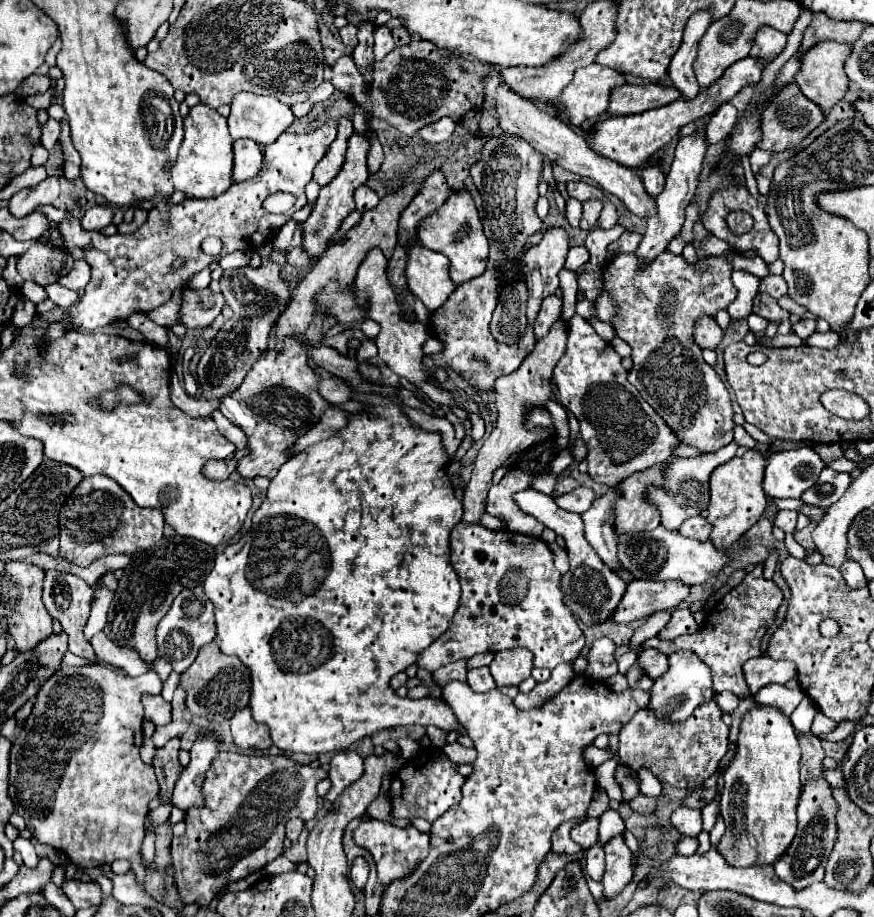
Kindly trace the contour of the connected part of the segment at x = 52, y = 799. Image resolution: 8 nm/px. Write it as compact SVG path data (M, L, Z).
M104 666L62 668L40 686L40 690L36 694L32 714L24 722L24 732L26 734L18 734L16 740L12 742L12 750L10 750L10 786L8 786L8 794L14 802L14 810L26 820L26 828L32 832L32 836L40 844L46 844L46 846L52 846L52 848L58 848L58 850L66 852L66 856L76 866L102 866L102 864L110 864L116 858L126 858L126 860L130 860L131 869L141 885L144 884L146 873L141 864L141 854L138 850L140 850L142 840L144 840L144 820L146 820L146 814L148 814L148 802L158 796L158 782L156 782L154 768L144 764L140 760L140 754L138 754L138 750L142 746L142 720L144 720L144 708L140 704L140 696L144 692L160 692L160 690L162 690L162 682L154 672L146 672L138 678L130 678L130 676L122 678L114 670L104 668Z

